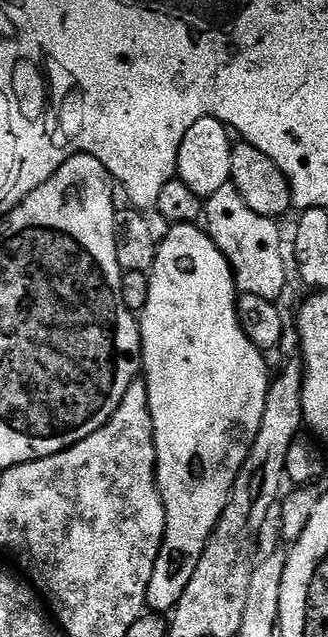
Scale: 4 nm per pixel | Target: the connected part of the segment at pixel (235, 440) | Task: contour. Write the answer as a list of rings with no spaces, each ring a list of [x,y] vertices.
[[[171,225],[165,230],[166,238],[163,236],[158,243],[158,254],[154,260],[154,265],[150,268],[148,274],[150,279],[150,286],[148,287],[148,303],[142,308],[140,314],[140,328],[142,330],[142,368],[141,372],[144,374],[146,382],[146,390],[148,391],[148,403],[150,404],[150,414],[152,415],[152,427],[154,428],[154,442],[156,443],[156,459],[158,460],[158,490],[162,496],[164,503],[164,511],[166,512],[166,537],[162,541],[162,550],[156,559],[156,567],[152,571],[152,583],[148,583],[148,595],[146,596],[146,604],[153,612],[159,615],[169,614],[180,603],[180,599],[184,595],[184,591],[188,591],[188,583],[192,583],[192,575],[196,575],[196,567],[200,563],[200,559],[206,550],[206,544],[210,542],[210,536],[214,533],[214,529],[218,525],[218,520],[222,517],[222,513],[226,510],[227,503],[230,502],[230,492],[234,489],[236,479],[240,475],[240,471],[244,467],[244,463],[248,459],[248,455],[252,451],[252,443],[256,443],[256,435],[260,431],[260,419],[264,419],[264,403],[268,399],[268,391],[270,390],[270,383],[272,380],[272,373],[266,370],[267,359],[264,353],[253,345],[252,339],[245,334],[245,329],[242,326],[242,321],[238,315],[238,303],[240,294],[238,288],[234,286],[234,273],[230,269],[228,259],[224,259],[224,255],[220,251],[220,247],[216,247],[216,243],[210,238],[210,234],[206,232],[205,228],[198,225]]]

